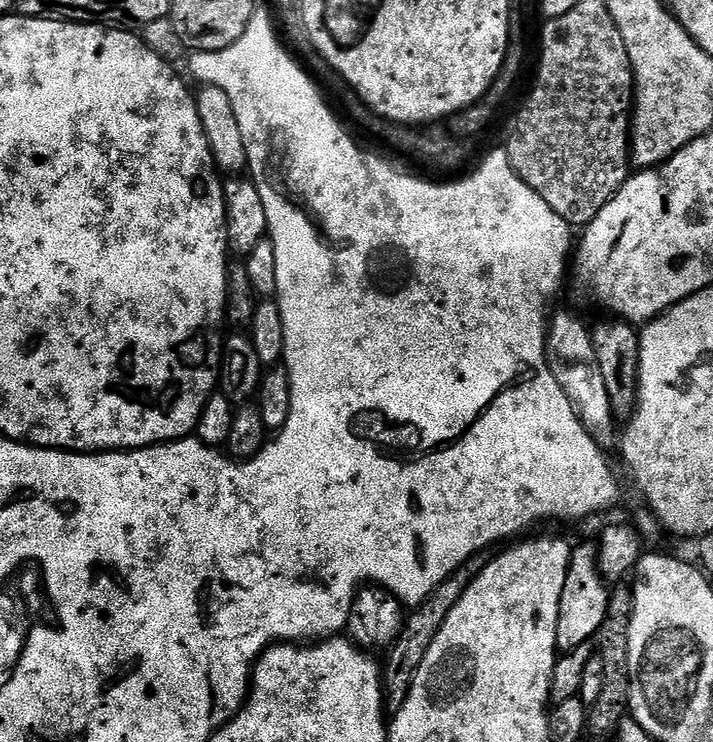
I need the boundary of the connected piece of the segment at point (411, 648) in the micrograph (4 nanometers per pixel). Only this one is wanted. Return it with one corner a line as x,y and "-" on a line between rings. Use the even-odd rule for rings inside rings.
483,555
472,557
467,564
437,586
426,600
404,617
404,625
398,634
398,638
393,642
391,648
387,649
385,660
382,660
382,679
384,681
384,711
389,717
396,716
398,710
406,702
410,694
410,686
414,682
414,674
418,666
422,666
422,658
426,658
426,650
430,650
434,638
438,638
438,630
442,630
442,622
446,622
446,614
454,610
458,598
462,598
464,591
468,589
468,583
482,571
486,563

